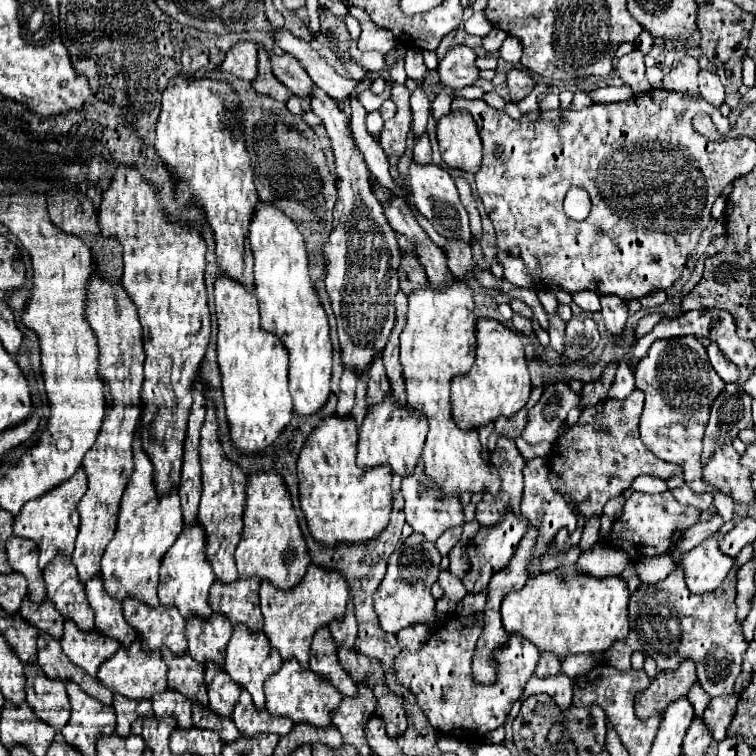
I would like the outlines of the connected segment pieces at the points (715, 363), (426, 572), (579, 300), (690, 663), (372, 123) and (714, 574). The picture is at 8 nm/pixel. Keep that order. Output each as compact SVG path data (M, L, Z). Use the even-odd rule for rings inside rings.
M714 342L708 344L708 358L712 368L724 382L738 382L738 368L730 360L726 360L726 356L722 356L722 350L718 348L718 344Z
M422 534L408 536L390 556L388 572L374 594L374 608L380 618L380 626L386 632L400 632L402 628L414 624L434 624L436 622L436 600L430 592L432 584L440 574L442 554L436 550L434 542L426 542Z
M581 291L572 294L572 300L586 312L600 311L599 297L592 291ZM594 298L594 300L592 300Z
M682 660L676 670L658 670L650 680L650 686L636 694L636 716L646 720L654 712L662 712L678 696L686 696L696 682L694 660Z
M368 112L368 116L366 116L366 128L368 128L368 132L372 136L376 136L376 138L380 136L382 124L384 124L384 120L380 118L380 112Z
M714 534L688 552L676 548L668 552L670 558L684 570L686 584L692 594L704 594L718 588L734 564L730 556L720 552L718 538L720 534Z

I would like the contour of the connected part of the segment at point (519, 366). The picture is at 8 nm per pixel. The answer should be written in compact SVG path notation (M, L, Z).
M480 318L476 322L476 358L468 374L456 376L452 382L452 408L462 428L480 428L500 416L514 416L526 406L532 384L524 346L518 334L504 324Z

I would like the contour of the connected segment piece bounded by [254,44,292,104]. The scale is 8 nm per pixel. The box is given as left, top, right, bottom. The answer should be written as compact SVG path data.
M258 44L258 76L254 80L254 88L256 92L260 94L268 94L272 98L276 98L278 102L286 104L286 100L290 98L290 90L272 74L272 68L270 68L270 56L268 52L264 50L262 44Z

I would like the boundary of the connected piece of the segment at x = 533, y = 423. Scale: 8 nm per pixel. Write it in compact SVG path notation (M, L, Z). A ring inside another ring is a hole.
M566 380L554 384L554 388L546 388L540 402L528 410L522 438L530 444L538 444L544 442L546 436L556 436L572 408L582 410L582 394L574 392Z

